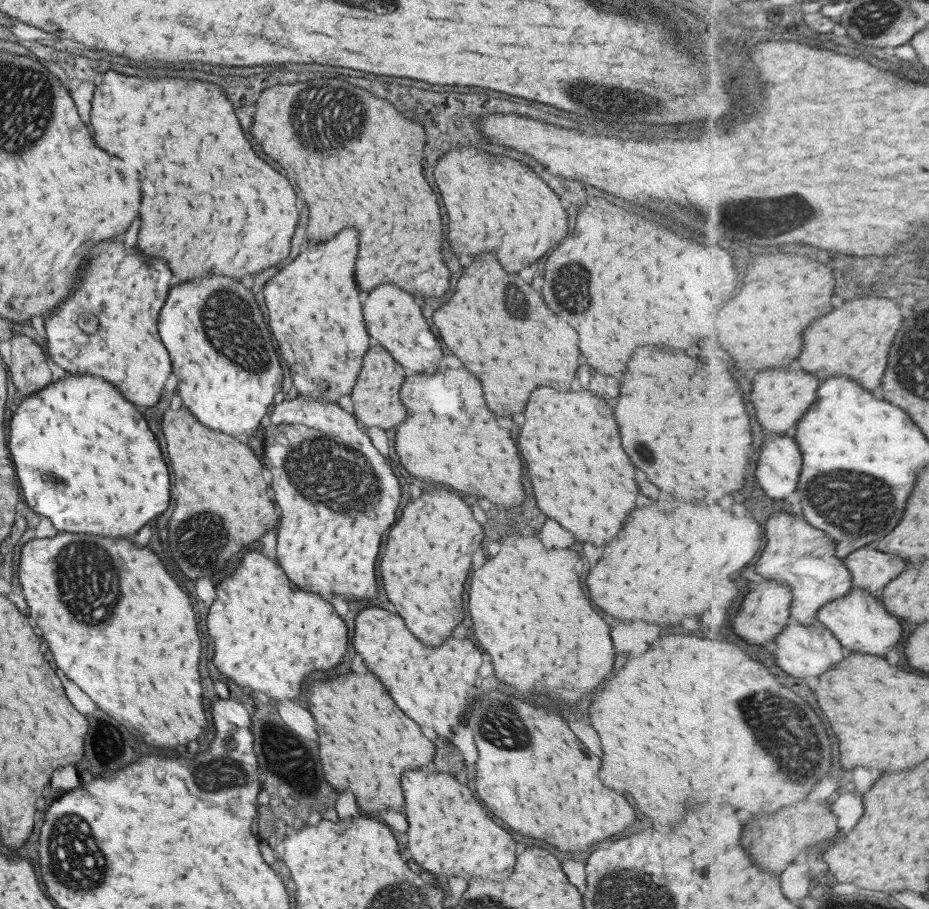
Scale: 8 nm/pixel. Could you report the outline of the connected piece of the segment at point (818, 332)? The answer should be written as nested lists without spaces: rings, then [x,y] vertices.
[[[862,298],[856,300],[856,304],[846,304],[830,316],[820,318],[812,328],[808,328],[806,348],[800,360],[804,360],[804,368],[808,368],[808,372],[820,376],[822,380],[832,376],[852,376],[852,380],[859,381],[874,392],[882,386],[890,364],[892,344],[902,328],[902,308],[894,300]]]

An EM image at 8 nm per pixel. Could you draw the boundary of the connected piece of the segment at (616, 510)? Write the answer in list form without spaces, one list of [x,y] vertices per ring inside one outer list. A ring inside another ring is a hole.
[[[536,388],[526,406],[526,422],[522,426],[518,446],[528,468],[534,496],[538,508],[568,532],[572,532],[580,542],[606,544],[620,532],[620,524],[626,520],[628,512],[636,508],[638,486],[632,476],[634,466],[620,446],[620,432],[614,422],[612,408],[598,396],[590,392],[556,392],[554,388]]]

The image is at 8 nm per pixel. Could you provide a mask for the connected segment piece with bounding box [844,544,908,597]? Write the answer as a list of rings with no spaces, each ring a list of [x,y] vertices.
[[[869,544],[844,558],[855,577],[855,588],[871,589],[872,595],[882,597],[887,588],[900,577],[908,562],[900,556],[880,552],[876,544]]]

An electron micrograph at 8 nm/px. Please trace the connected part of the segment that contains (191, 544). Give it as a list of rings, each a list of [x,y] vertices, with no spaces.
[[[186,408],[178,412],[168,410],[164,414],[162,430],[168,442],[168,468],[172,468],[172,500],[176,500],[176,508],[168,524],[168,544],[172,560],[176,562],[178,570],[190,580],[220,580],[222,570],[224,574],[228,574],[230,564],[234,566],[236,562],[240,562],[242,552],[248,550],[256,540],[260,540],[260,536],[264,536],[264,532],[272,530],[278,522],[276,508],[266,496],[268,484],[262,476],[264,466],[246,444],[238,442],[232,436],[224,436],[220,431],[202,426]]]

